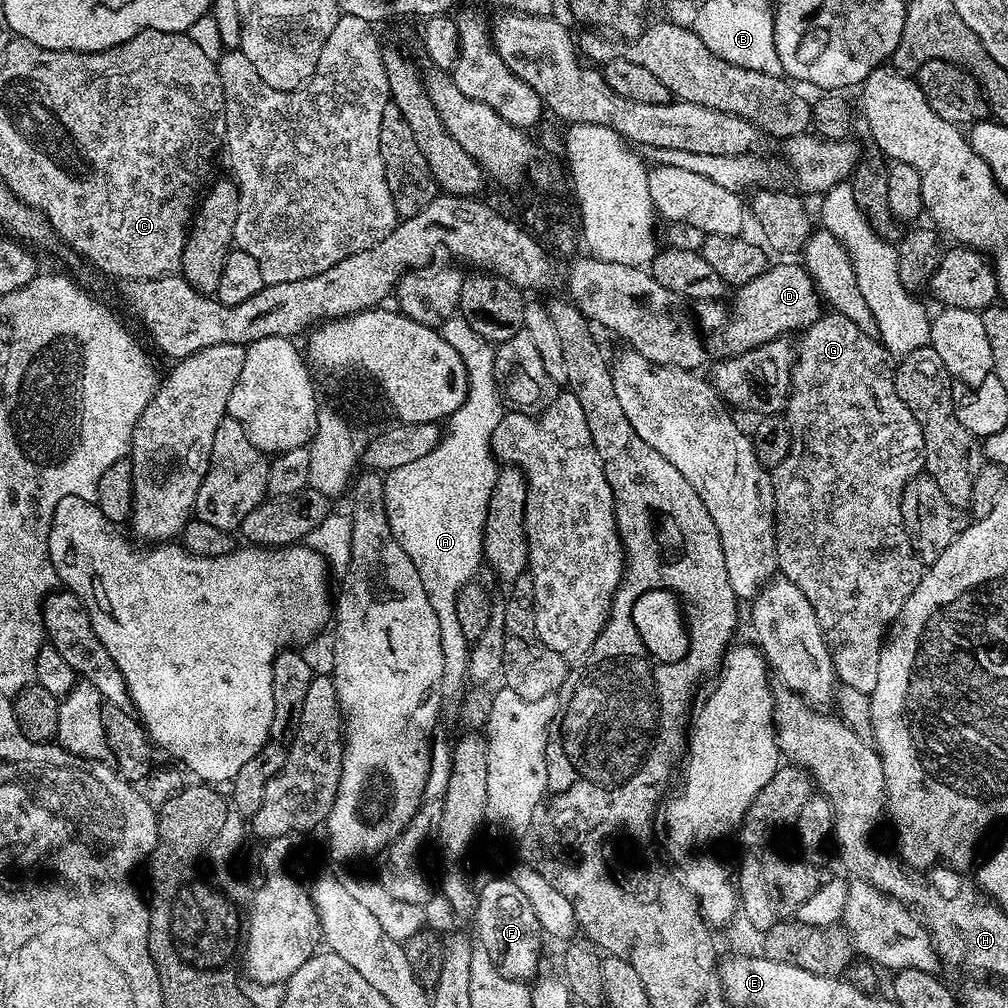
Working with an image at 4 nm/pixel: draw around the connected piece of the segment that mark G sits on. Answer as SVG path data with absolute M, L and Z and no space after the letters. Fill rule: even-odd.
M836 311L821 314L810 327L803 329L801 336L804 337L801 338L800 344L798 340L798 347L795 349L792 360L792 387L788 393L786 405L786 419L792 435L792 445L786 458L775 465L776 472L774 470L771 473L776 517L778 572L790 582L794 582L794 586L798 586L802 594L806 594L806 602L814 606L818 626L824 632L824 641L828 643L828 649L832 655L832 665L836 671L837 681L846 686L854 686L854 690L859 692L870 694L878 682L880 649L884 647L886 637L892 624L898 618L906 598L910 598L914 586L918 586L922 575L920 559L916 557L916 551L912 549L912 543L904 529L900 499L906 482L910 482L910 478L921 475L924 468L924 439L914 414L910 414L906 402L898 398L893 361L890 359L888 349L880 343L877 337L864 334L862 330L858 330L858 326L850 318L840 316Z

